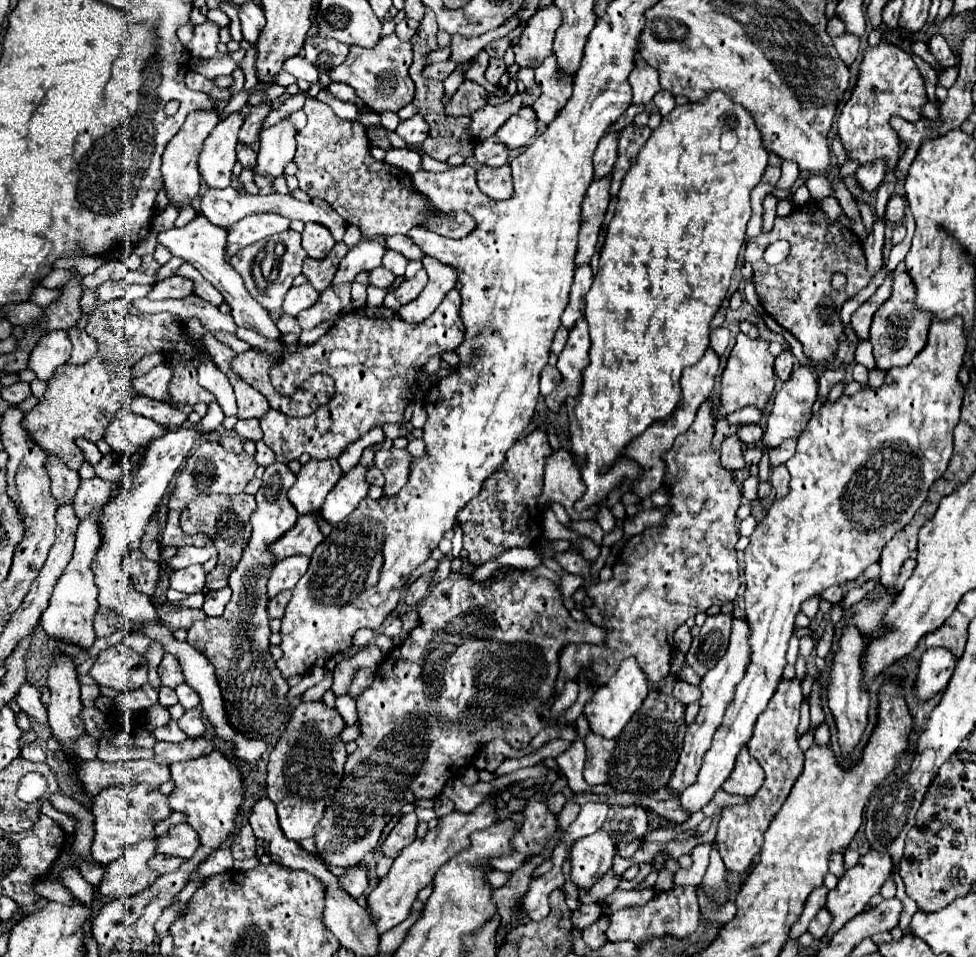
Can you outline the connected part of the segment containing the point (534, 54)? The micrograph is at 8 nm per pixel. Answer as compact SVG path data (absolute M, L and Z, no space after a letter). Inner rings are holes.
M555 5L537 9L537 13L527 21L521 41L515 45L515 63L519 67L537 67L545 57L553 53L553 37L561 25L561 13Z

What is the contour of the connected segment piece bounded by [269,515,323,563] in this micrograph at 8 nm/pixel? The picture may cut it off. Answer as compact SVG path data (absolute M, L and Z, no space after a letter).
M303 515L295 523L293 529L289 529L283 537L279 537L275 543L271 543L269 551L277 561L283 561L291 555L311 555L315 547L323 541L323 533L317 525L315 515Z

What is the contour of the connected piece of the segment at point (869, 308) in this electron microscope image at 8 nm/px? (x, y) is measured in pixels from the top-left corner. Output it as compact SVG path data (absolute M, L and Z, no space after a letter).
M893 271L887 273L883 285L853 313L851 317L851 325L857 333L859 339L867 339L869 337L869 327L871 327L871 319L875 315L875 311L889 299L889 293L891 293L891 287L893 287Z

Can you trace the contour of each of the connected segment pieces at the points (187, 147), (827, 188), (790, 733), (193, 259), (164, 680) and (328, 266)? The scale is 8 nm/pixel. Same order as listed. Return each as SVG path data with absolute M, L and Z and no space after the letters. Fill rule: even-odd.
M197 111L197 113L189 115L189 119L183 123L181 131L169 141L169 145L167 145L167 149L165 149L163 157L161 157L163 159L161 173L163 173L163 183L165 183L167 199L177 209L191 205L197 199L197 195L199 195L201 175L197 171L197 157L201 153L203 141L209 137L209 133L215 129L217 123L219 123L217 111Z
M811 175L811 179L807 179L805 185L809 187L811 197L817 201L833 195L833 183L827 179L827 175Z
M783 679L779 683L775 695L771 697L767 711L763 711L759 715L755 731L753 731L751 739L747 741L749 753L765 769L765 783L755 795L747 797L747 801L743 805L733 805L733 807L723 809L719 825L717 825L717 837L713 841L715 849L719 851L719 855L725 861L727 871L731 871L735 875L747 873L747 869L755 861L755 857L763 845L763 833L767 831L771 819L777 815L777 811L785 803L793 783L797 781L797 777L801 773L803 751L799 747L799 735L797 735L801 701L803 701L801 681L799 679L791 679L791 681Z
M199 215L195 217L189 225L181 227L181 229L169 229L169 231L163 231L157 235L157 243L169 247L169 251L177 257L183 257L187 263L191 263L195 269L201 271L201 275L211 283L215 285L221 295L225 297L225 301L233 307L233 319L239 327L249 327L249 329L255 329L259 331L261 335L265 335L267 339L277 339L279 337L279 329L275 327L275 323L269 319L269 313L257 303L257 299L253 299L249 295L249 291L245 289L243 285L243 279L241 275L231 267L229 263L229 257L227 257L227 229L223 227L217 227L213 223L209 223L207 217Z
M165 655L161 665L159 665L159 679L161 685L175 689L177 685L183 683L183 675L181 675L181 667L177 663L177 659L173 659L173 655Z
M341 241L333 247L333 251L331 251L331 255L327 255L327 259L311 259L311 257L305 259L303 275L319 293L331 285L331 279L339 267L339 261L347 255L347 251L349 251L349 247Z

